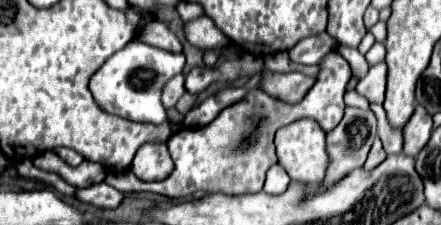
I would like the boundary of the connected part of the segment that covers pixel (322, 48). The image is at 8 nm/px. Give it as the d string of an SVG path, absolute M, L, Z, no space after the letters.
M321 32L317 36L309 36L303 38L299 44L295 44L295 48L288 51L293 62L297 64L307 64L307 66L315 66L319 64L329 52L337 50L337 40L331 38L327 32Z

